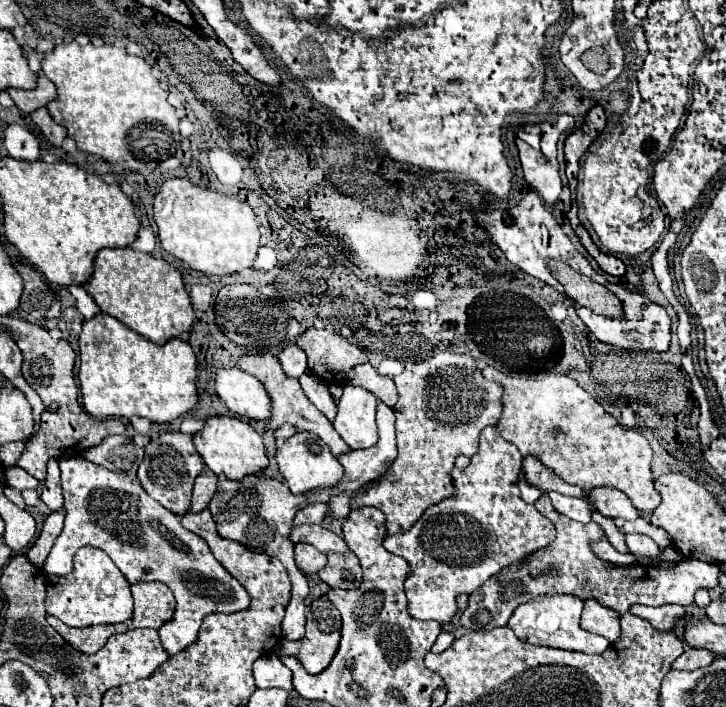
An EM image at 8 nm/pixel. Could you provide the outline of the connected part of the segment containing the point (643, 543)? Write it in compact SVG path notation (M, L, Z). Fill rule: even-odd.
M628 533L626 535L626 545L628 545L628 551L632 555L646 555L646 557L654 557L660 553L660 547L646 535L638 535L638 533Z

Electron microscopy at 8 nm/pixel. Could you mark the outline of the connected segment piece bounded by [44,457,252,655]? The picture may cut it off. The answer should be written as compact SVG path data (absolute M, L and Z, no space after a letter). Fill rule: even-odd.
M70 457L60 459L60 471L62 471L62 491L64 491L64 509L66 509L66 521L64 529L58 535L52 551L48 553L44 561L44 571L48 575L66 575L72 571L72 557L74 553L84 547L92 545L110 555L110 559L118 565L118 569L126 575L130 583L136 581L162 581L170 587L170 591L176 597L176 621L166 621L158 633L164 649L170 655L176 655L184 651L190 643L196 641L198 629L206 615L210 613L238 613L250 607L252 599L248 591L216 561L216 557L210 553L206 541L188 529L180 525L180 517L164 509L158 501L154 501L138 481L130 481L126 475L112 473L108 469L102 469L84 457Z

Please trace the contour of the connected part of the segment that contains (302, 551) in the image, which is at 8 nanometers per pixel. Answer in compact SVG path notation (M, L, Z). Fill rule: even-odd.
M294 545L294 559L296 559L298 569L306 577L318 573L326 565L326 555L314 549L312 545Z

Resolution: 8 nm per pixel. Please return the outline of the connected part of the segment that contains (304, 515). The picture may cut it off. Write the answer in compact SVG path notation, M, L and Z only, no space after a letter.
M314 503L314 505L306 505L304 509L300 509L294 517L294 525L312 525L312 523L322 523L328 505L326 503Z

